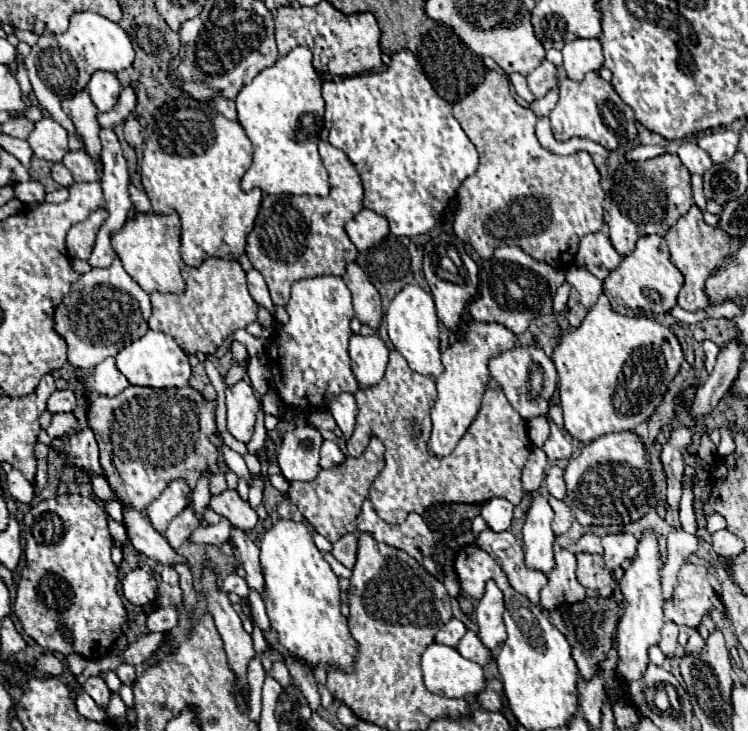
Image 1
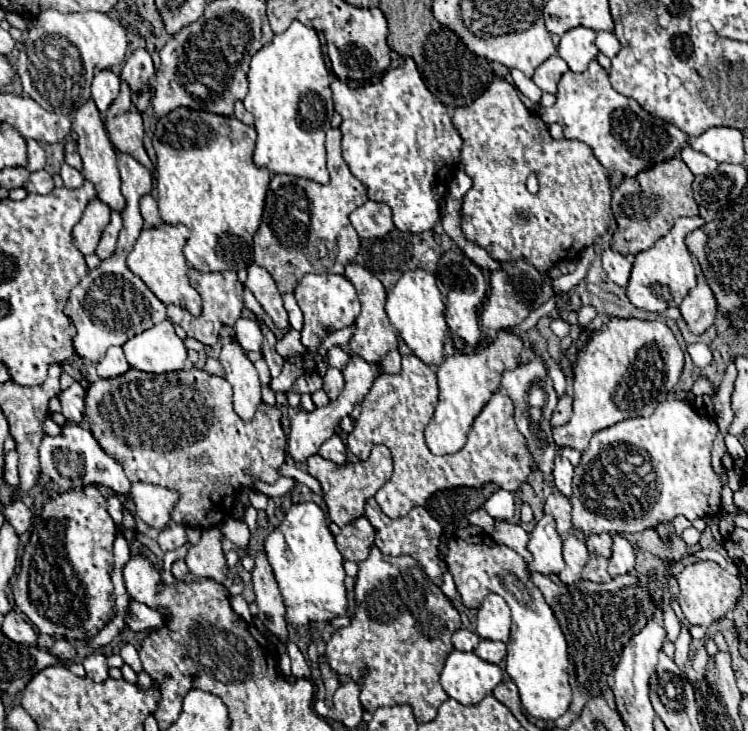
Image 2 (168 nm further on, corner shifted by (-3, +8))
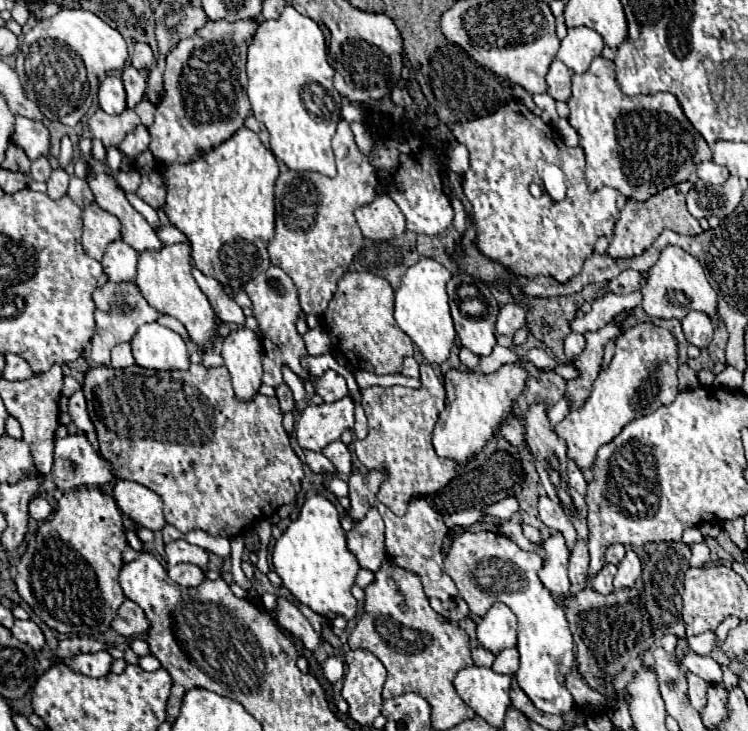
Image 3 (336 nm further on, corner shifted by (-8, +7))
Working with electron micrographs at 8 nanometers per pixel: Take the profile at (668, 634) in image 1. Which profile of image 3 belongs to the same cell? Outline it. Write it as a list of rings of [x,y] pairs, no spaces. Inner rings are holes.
[[[687,672],[687,682],[689,682],[689,700],[691,700],[693,708],[703,710],[703,706],[705,706],[705,694],[707,694],[707,682],[701,680],[693,672]]]

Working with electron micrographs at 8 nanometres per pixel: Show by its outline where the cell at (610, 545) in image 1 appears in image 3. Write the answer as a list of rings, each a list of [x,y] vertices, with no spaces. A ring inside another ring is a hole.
[[[629,548],[625,558],[621,560],[621,564],[617,566],[619,572],[615,576],[615,588],[621,590],[621,588],[631,588],[633,582],[641,576],[641,562],[637,558],[637,554]]]

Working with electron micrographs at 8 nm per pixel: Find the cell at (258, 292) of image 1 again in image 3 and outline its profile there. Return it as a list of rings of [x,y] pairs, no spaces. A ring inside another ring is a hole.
[[[269,266],[263,274],[255,276],[251,282],[245,284],[245,292],[253,302],[253,314],[259,322],[259,338],[265,344],[265,352],[263,354],[263,384],[277,388],[283,382],[281,376],[281,364],[287,364],[297,376],[305,376],[305,380],[311,380],[311,376],[307,372],[303,372],[299,360],[301,356],[307,354],[303,338],[297,334],[295,330],[295,322],[299,318],[301,306],[295,294],[295,284],[291,282],[291,278],[277,266]]]

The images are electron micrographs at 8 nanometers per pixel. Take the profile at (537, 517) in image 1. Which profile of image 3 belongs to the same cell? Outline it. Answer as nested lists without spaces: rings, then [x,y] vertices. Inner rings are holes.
[[[559,532],[551,534],[543,542],[543,568],[539,570],[539,578],[555,598],[569,594],[567,560],[569,560],[569,548],[565,546],[563,536]]]

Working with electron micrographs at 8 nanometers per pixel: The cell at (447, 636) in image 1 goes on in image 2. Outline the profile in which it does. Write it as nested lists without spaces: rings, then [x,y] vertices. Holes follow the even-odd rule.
[[[458,629],[454,635],[452,635],[452,643],[458,651],[474,651],[478,647],[478,641],[480,637],[468,629]]]

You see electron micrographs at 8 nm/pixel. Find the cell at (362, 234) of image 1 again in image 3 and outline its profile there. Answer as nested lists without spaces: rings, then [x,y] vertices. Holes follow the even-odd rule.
[[[377,194],[371,204],[357,208],[355,218],[363,236],[371,240],[391,240],[405,232],[405,216],[387,194]]]

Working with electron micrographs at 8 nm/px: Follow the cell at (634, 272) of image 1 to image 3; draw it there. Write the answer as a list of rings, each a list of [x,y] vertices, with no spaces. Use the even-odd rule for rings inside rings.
[[[667,246],[657,264],[649,270],[647,284],[643,286],[643,310],[651,318],[683,318],[691,310],[705,312],[709,316],[717,314],[717,294],[707,282],[703,266],[679,246]]]

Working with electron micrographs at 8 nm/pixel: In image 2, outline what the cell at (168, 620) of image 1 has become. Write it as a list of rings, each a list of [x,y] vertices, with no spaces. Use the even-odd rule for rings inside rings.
[[[130,601],[128,605],[128,613],[126,613],[126,625],[132,631],[146,631],[146,629],[158,629],[162,627],[164,619],[156,609],[150,609],[144,603],[138,601]]]

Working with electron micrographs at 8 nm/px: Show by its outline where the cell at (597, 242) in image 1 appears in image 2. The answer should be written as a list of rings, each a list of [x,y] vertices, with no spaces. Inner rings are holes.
[[[604,249],[600,257],[602,257],[602,265],[604,265],[608,277],[610,277],[616,285],[626,287],[626,285],[628,285],[628,279],[630,279],[632,259],[620,255],[620,253],[614,251],[614,249]]]

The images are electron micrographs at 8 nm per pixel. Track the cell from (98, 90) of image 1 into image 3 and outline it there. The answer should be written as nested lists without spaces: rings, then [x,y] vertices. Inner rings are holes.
[[[107,76],[99,86],[99,106],[107,114],[121,114],[125,106],[125,88],[123,80],[117,76]]]

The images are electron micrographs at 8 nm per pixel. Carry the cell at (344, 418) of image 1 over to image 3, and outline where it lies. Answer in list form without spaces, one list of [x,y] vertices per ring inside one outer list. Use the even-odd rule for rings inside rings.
[[[327,370],[321,378],[315,382],[315,392],[325,400],[325,402],[335,402],[347,394],[347,382],[341,374],[335,370]]]

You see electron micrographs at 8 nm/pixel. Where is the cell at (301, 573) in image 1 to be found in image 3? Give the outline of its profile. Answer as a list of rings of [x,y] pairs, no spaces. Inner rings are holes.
[[[315,494],[305,500],[299,518],[289,524],[273,548],[273,566],[295,602],[309,606],[313,612],[327,616],[329,620],[335,616],[351,620],[355,616],[357,600],[351,594],[351,586],[355,584],[359,564],[347,550],[339,512],[327,498]]]

